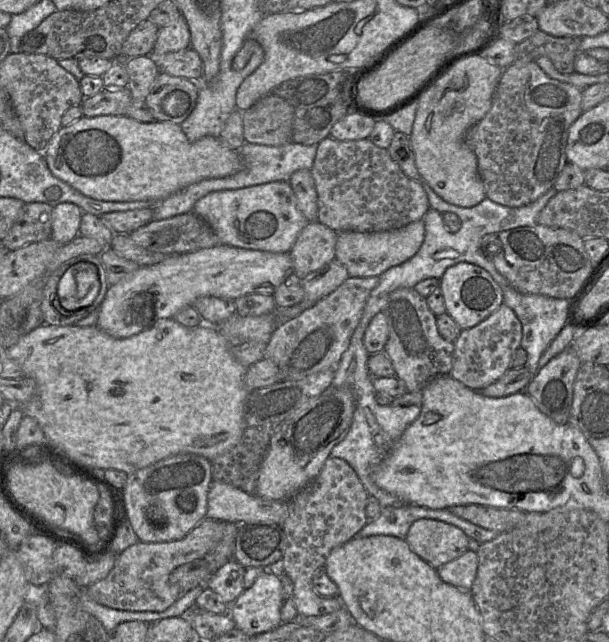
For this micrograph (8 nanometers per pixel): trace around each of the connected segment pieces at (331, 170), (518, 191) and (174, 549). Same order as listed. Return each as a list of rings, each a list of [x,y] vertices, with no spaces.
[[[330,136],[317,144],[317,152],[310,168],[318,196],[317,221],[336,232],[377,232],[400,228],[423,219],[430,208],[428,196],[422,185],[407,177],[391,158],[388,148],[376,146],[368,138],[337,140]]]
[[[535,61],[503,69],[490,110],[464,138],[477,157],[487,198],[504,206],[521,207],[554,186],[568,162],[565,149],[569,128],[583,113],[583,90],[549,77]]]
[[[204,519],[180,540],[146,543],[138,541],[117,555],[109,574],[85,588],[86,595],[95,602],[112,609],[132,612],[163,612],[180,597],[170,585],[169,576],[180,565],[193,562],[213,550],[222,539],[227,522]]]

